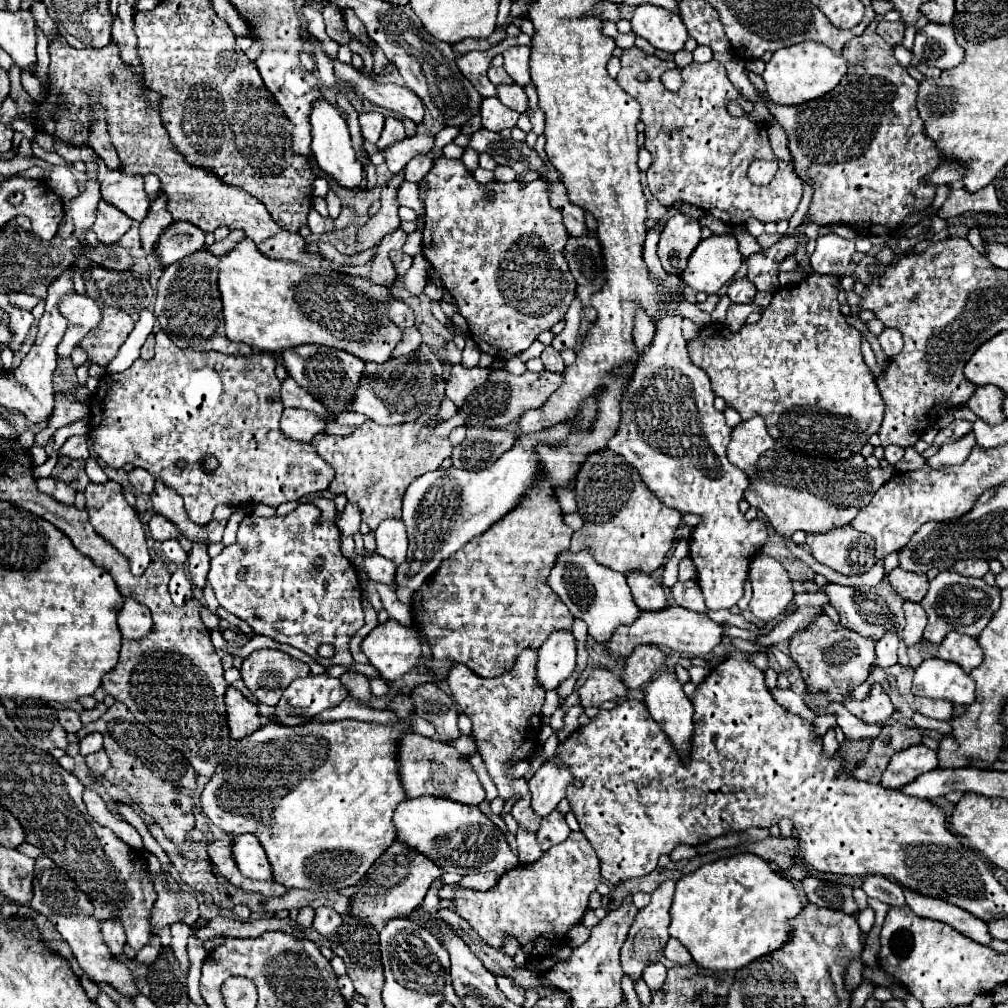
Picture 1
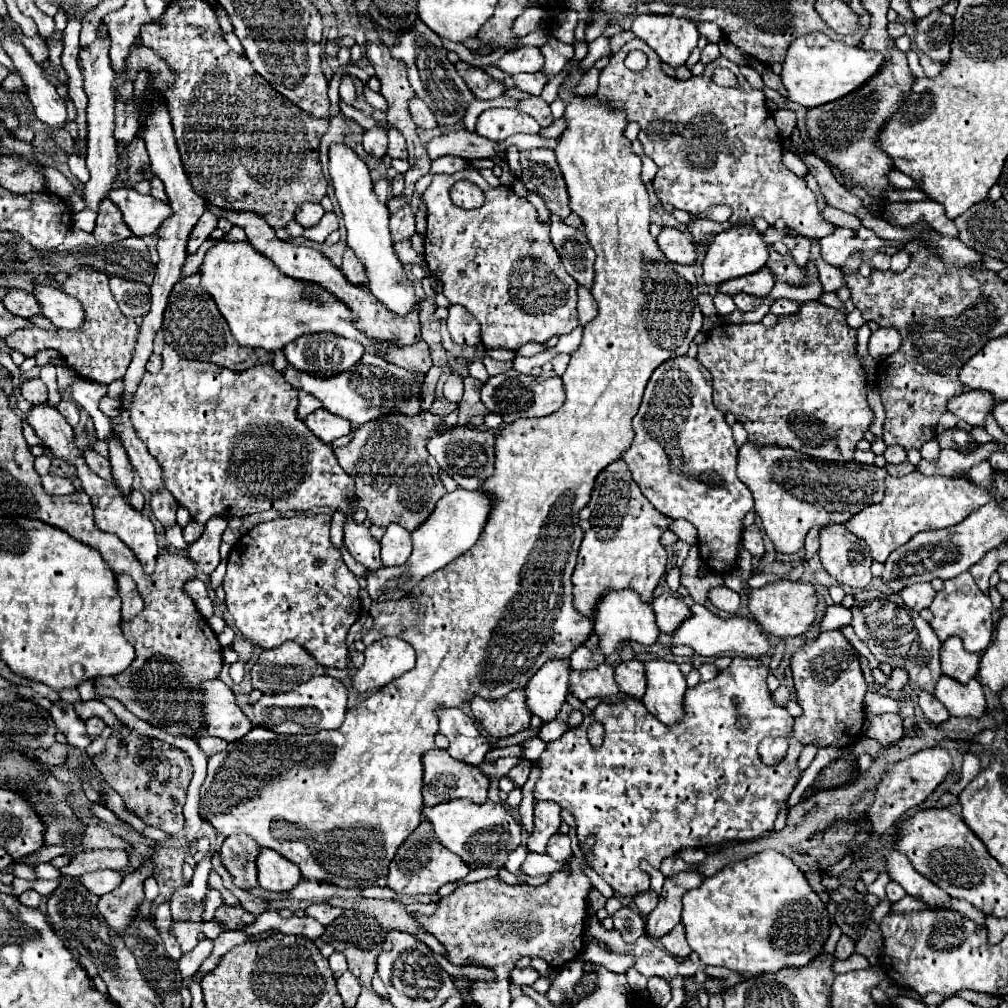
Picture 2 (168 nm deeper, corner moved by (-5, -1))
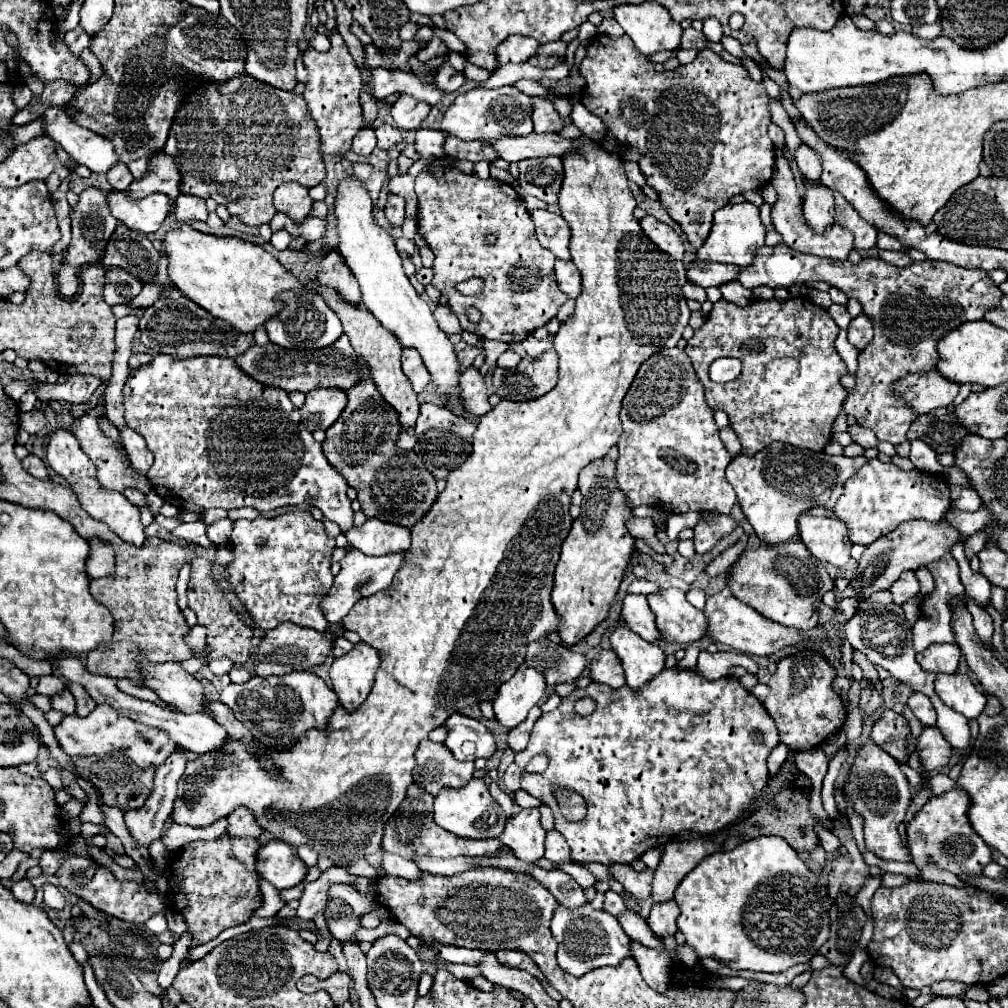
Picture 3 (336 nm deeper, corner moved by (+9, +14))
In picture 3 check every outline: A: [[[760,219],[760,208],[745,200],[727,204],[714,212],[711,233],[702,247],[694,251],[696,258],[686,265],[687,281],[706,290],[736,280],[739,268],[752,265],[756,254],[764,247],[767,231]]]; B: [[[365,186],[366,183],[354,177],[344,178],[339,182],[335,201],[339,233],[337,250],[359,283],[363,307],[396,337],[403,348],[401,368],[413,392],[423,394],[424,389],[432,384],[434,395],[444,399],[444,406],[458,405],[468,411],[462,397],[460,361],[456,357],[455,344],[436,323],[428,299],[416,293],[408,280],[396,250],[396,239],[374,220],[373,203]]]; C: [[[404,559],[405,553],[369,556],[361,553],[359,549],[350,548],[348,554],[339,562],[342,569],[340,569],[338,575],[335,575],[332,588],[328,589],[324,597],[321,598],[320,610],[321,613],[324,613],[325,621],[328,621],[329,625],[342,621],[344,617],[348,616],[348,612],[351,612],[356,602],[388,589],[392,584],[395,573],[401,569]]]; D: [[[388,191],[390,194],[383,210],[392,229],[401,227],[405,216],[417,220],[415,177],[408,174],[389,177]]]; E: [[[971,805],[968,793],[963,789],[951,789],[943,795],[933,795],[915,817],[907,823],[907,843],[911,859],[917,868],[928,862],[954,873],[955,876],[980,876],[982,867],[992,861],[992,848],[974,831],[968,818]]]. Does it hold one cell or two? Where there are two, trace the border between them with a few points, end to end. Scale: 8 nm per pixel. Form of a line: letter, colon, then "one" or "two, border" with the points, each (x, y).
A: two, border (696, 258), (731, 263), (739, 267)
B: two, border (403, 349), (412, 348), (418, 353), (431, 383)
C: one
D: two, border (390, 193), (399, 194), (405, 200), (405, 215)
E: one

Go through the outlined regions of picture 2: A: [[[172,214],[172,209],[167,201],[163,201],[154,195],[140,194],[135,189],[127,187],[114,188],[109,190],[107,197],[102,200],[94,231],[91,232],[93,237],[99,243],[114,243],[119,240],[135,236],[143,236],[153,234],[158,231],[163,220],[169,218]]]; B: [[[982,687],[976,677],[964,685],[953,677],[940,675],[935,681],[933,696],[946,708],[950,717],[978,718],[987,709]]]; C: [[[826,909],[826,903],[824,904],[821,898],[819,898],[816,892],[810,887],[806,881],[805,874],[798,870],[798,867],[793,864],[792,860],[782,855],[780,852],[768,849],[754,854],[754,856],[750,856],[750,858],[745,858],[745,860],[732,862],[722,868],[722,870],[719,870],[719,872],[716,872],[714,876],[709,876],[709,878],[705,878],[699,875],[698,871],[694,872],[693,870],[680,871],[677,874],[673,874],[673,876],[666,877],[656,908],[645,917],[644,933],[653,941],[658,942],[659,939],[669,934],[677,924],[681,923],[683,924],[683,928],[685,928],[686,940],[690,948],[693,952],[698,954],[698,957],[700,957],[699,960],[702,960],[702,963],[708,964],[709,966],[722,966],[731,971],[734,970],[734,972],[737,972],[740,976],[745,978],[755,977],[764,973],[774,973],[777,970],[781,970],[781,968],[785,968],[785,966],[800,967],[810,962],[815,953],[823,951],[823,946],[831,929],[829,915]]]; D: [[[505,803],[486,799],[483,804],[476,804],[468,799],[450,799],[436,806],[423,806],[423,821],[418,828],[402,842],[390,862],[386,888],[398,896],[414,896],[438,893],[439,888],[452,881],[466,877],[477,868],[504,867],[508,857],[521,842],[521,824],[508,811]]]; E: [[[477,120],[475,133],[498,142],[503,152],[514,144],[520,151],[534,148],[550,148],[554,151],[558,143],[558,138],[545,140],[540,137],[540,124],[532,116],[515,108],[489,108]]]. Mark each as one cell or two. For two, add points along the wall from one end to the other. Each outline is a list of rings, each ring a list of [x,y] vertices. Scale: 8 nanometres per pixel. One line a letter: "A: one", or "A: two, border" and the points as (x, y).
A: two, border (106, 197), (121, 212), (123, 221), (133, 234)
B: one
C: two, border (703, 877), (696, 887), (689, 889), (681, 897), (681, 922)
D: two, border (423, 821), (430, 825), (435, 838), (471, 869)
E: two, border (537, 134), (513, 133), (497, 141)

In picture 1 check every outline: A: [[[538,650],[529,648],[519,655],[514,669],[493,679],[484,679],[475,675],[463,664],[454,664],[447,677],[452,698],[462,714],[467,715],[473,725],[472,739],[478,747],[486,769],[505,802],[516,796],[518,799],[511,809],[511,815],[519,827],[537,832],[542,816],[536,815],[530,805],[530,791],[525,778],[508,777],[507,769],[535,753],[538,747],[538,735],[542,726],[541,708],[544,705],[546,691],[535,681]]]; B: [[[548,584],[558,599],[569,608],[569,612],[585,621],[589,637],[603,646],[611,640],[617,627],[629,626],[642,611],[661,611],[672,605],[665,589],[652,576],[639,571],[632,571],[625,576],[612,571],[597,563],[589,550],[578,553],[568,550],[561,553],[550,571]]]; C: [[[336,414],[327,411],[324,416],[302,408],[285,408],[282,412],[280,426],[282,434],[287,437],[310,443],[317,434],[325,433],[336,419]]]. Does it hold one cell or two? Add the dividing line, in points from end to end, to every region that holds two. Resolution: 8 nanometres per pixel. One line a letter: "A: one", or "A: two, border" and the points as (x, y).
A: one
B: two, border (626, 576), (626, 583), (632, 598), (641, 611)
C: one

